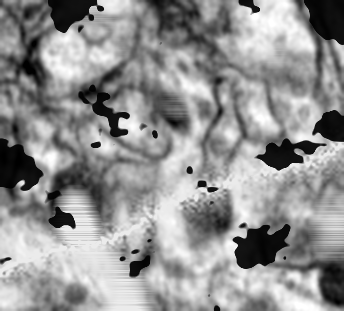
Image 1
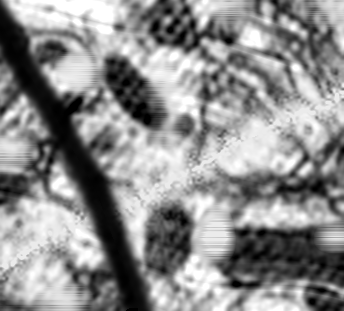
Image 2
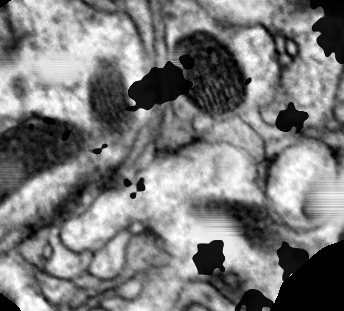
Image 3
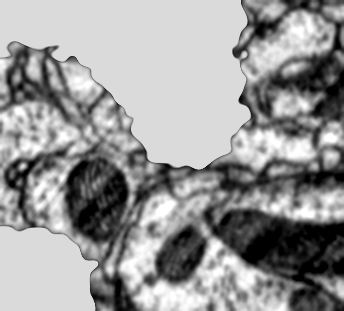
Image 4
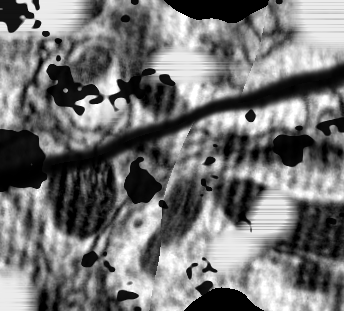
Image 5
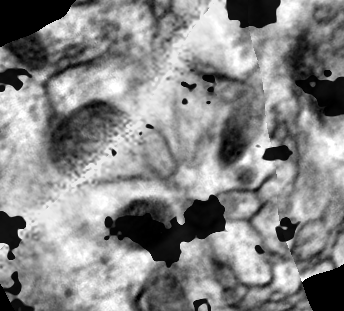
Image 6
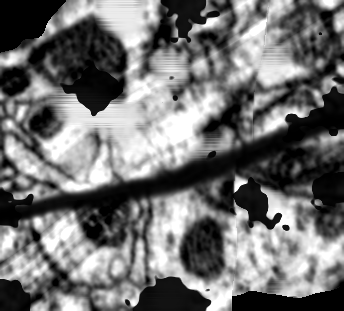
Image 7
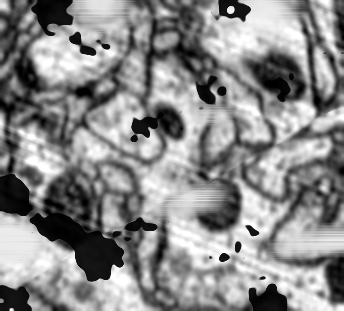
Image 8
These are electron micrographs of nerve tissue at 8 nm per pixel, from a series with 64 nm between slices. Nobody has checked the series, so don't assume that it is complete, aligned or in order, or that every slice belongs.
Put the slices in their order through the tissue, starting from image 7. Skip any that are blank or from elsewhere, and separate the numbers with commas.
7, 4, 5, 3, 2, 6, 1, 8

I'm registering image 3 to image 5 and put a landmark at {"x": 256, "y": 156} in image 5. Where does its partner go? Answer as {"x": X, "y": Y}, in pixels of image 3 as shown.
{"x": 84, "y": 183}

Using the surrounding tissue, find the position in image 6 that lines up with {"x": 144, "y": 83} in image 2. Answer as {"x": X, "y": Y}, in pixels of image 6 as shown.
{"x": 257, "y": 120}

